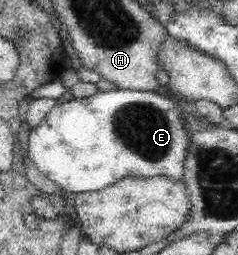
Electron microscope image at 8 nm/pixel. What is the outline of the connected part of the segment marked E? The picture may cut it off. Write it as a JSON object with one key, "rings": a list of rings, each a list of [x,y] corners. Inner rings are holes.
{"rings":[[[114,89],[112,91],[99,91],[92,97],[86,97],[86,99],[72,99],[70,101],[58,101],[58,103],[52,108],[52,111],[48,113],[46,119],[29,131],[29,155],[34,165],[38,168],[38,171],[50,180],[54,185],[58,185],[61,189],[70,191],[70,193],[90,193],[95,191],[102,191],[118,183],[118,181],[124,180],[126,177],[138,178],[140,180],[152,180],[156,177],[166,178],[170,181],[184,181],[185,180],[185,166],[186,157],[188,157],[188,149],[190,149],[190,132],[186,128],[186,122],[184,122],[184,116],[182,116],[181,108],[176,103],[170,100],[170,97],[163,93],[150,93],[148,91],[136,91],[128,89]]]}

